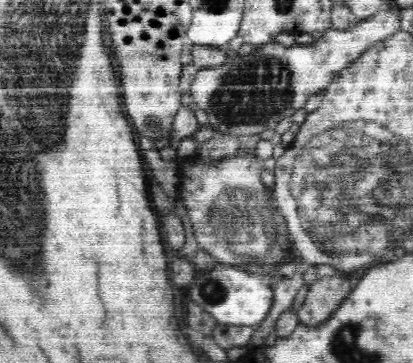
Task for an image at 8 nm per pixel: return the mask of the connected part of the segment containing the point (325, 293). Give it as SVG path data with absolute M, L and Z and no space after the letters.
M323 271L297 311L299 325L322 325L353 289L345 273Z

